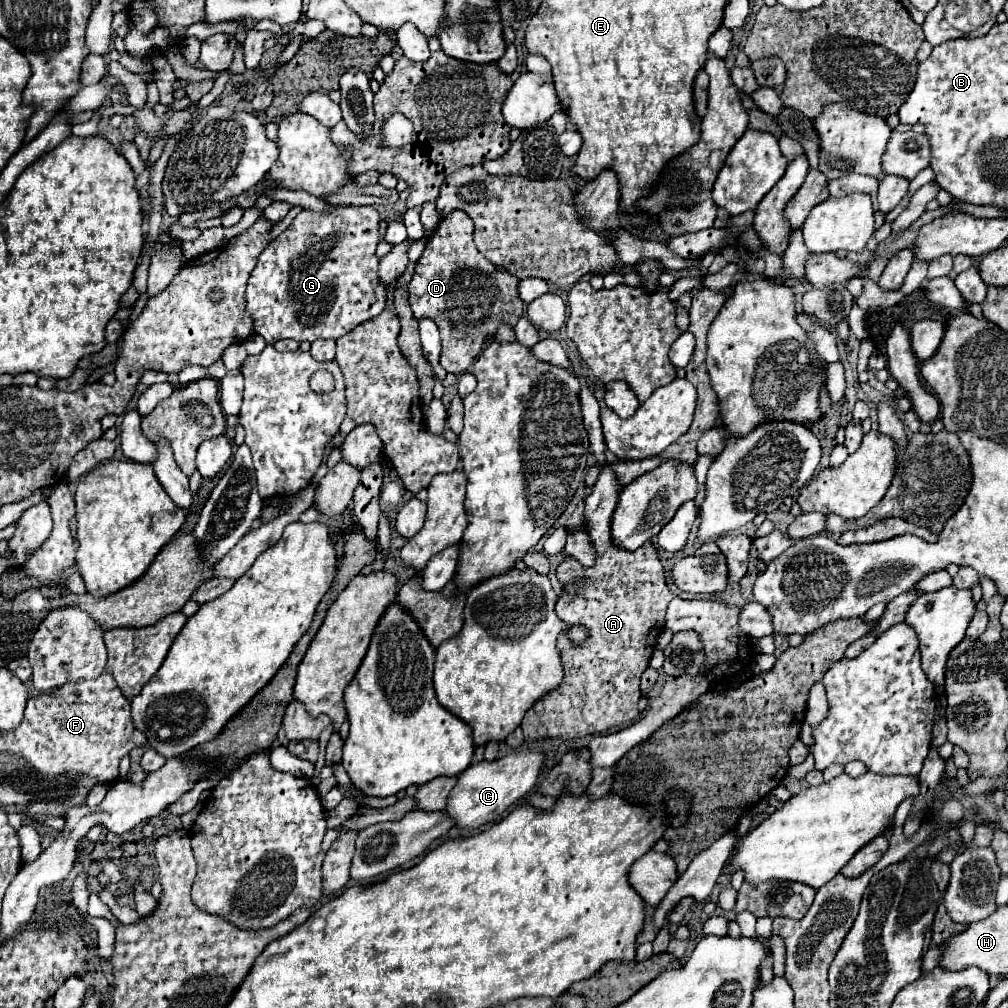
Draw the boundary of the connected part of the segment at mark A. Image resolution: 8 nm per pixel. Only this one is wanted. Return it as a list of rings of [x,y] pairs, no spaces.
[[[606,465],[592,489],[592,495],[586,497],[584,509],[586,533],[594,545],[596,563],[584,567],[578,559],[568,557],[556,569],[562,589],[568,583],[576,585],[574,593],[560,593],[556,615],[566,623],[566,627],[584,627],[588,637],[582,645],[574,645],[564,631],[558,635],[558,649],[566,669],[564,681],[558,691],[548,693],[526,713],[522,721],[526,741],[550,739],[554,745],[560,745],[562,741],[624,727],[640,715],[636,707],[642,697],[640,675],[648,667],[654,641],[664,629],[666,607],[674,593],[666,585],[664,567],[650,541],[636,551],[624,551],[612,543],[610,517],[618,503],[618,493],[620,485],[616,483],[612,469]]]

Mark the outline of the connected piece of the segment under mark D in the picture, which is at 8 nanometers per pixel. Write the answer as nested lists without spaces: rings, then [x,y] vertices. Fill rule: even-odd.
[[[454,211],[442,219],[436,235],[428,239],[416,263],[414,277],[408,283],[408,301],[414,317],[428,317],[438,325],[442,337],[440,365],[456,375],[472,367],[484,343],[496,335],[502,323],[514,327],[524,311],[524,303],[518,297],[518,279],[508,271],[496,269],[492,261],[486,261],[472,241],[472,231],[474,223],[462,211]]]

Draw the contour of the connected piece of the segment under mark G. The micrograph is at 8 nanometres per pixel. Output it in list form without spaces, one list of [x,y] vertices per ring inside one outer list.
[[[338,207],[330,215],[316,211],[300,211],[292,225],[270,241],[270,245],[258,257],[258,263],[248,279],[248,311],[254,317],[256,333],[274,345],[278,339],[316,341],[316,339],[338,339],[352,331],[360,323],[376,317],[384,311],[388,291],[378,277],[376,245],[380,215],[374,207]]]

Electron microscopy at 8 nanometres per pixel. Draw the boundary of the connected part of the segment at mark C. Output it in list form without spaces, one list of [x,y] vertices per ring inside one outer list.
[[[512,751],[510,755],[492,763],[472,763],[464,773],[458,775],[458,781],[448,795],[444,813],[452,817],[458,829],[476,829],[484,823],[496,821],[508,807],[522,801],[522,797],[534,789],[542,761],[544,755],[538,751]]]

